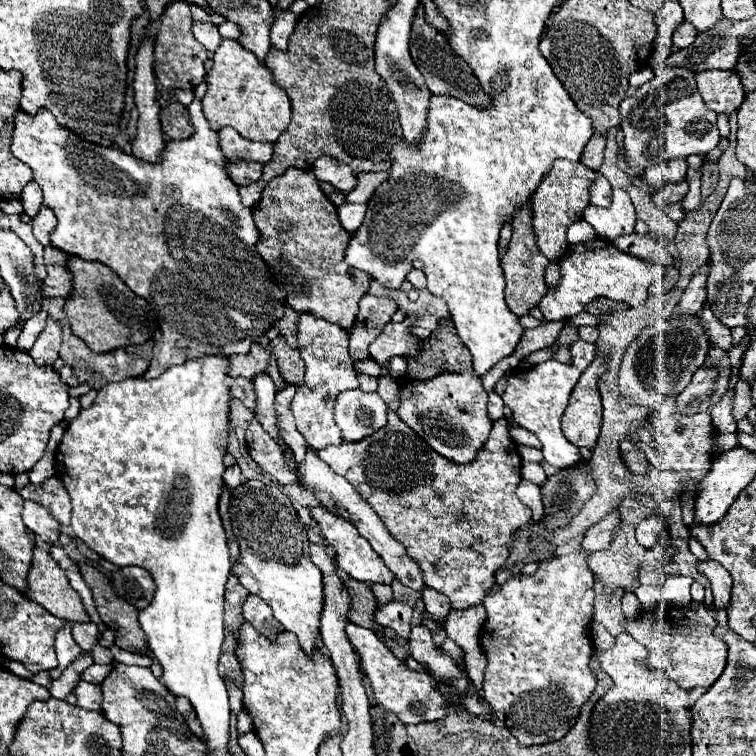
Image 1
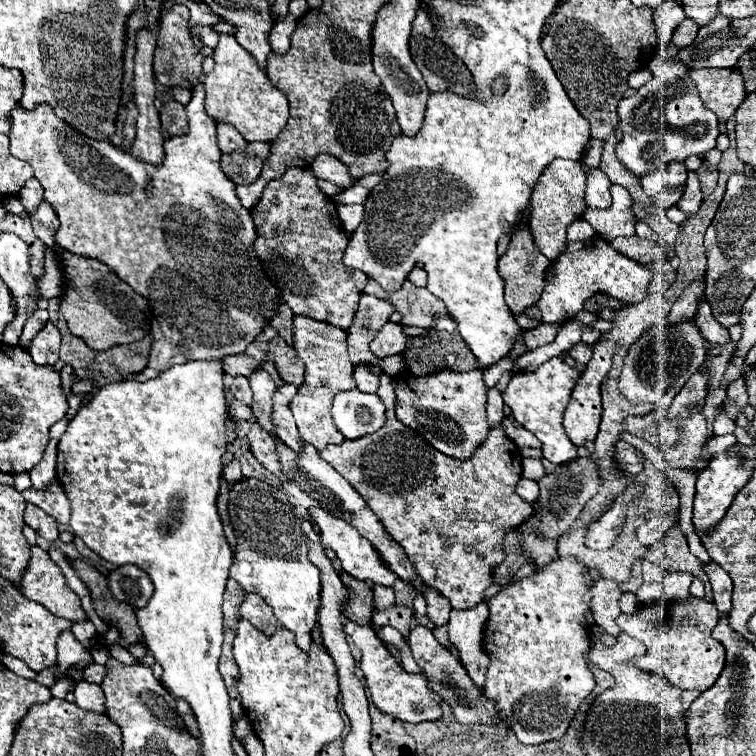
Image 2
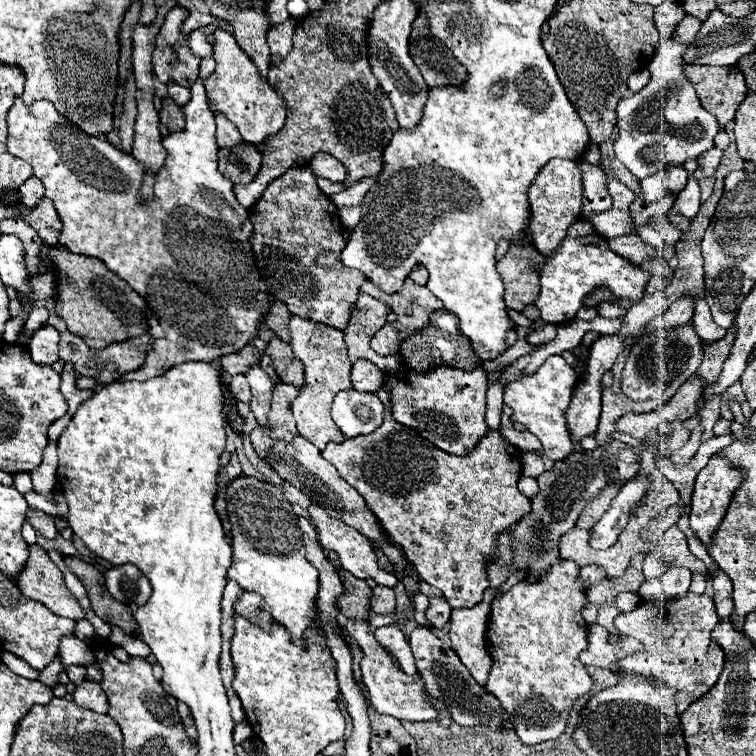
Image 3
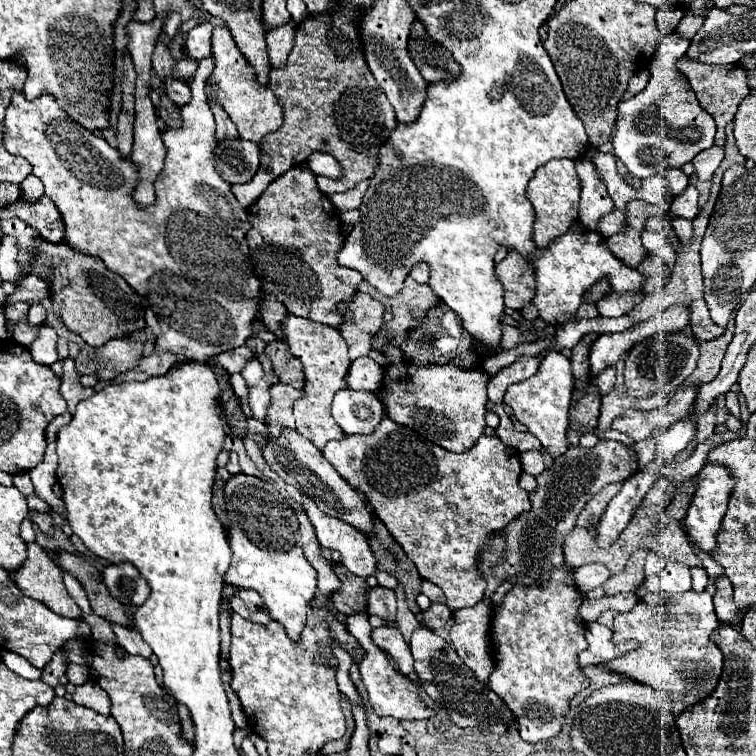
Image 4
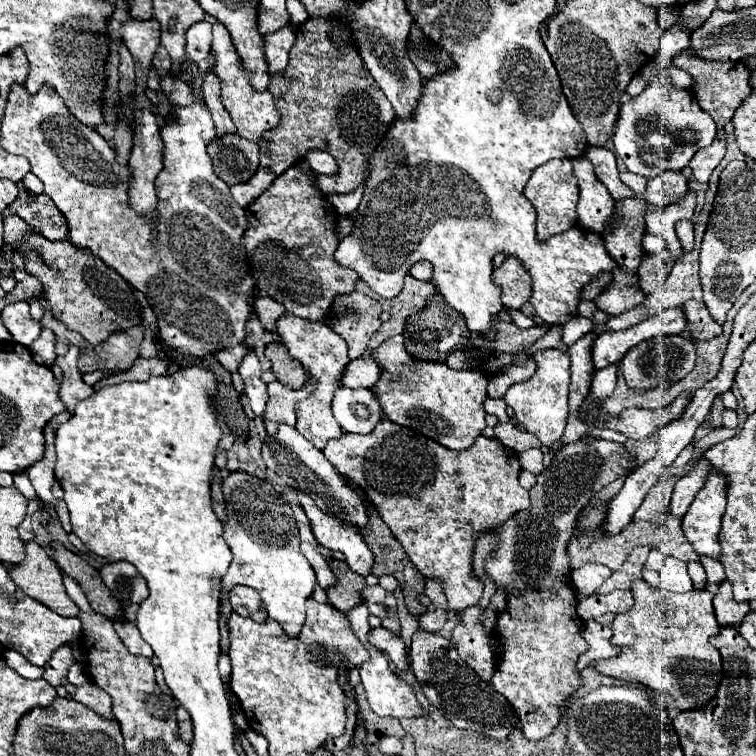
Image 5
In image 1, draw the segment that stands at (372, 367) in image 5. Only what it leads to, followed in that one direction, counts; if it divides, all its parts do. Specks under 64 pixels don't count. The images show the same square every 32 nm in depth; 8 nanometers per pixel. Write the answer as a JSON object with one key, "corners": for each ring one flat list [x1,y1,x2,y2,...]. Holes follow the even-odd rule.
{"corners":[[358,372,358,380,360,380,360,390,376,392,376,388,378,388,378,378,376,376,368,376,364,372]]}

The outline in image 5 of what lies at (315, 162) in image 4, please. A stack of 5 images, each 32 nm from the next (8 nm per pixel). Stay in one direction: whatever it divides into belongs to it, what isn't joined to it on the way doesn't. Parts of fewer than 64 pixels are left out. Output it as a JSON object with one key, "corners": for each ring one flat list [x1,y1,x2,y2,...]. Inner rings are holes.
{"corners":[[308,150,306,160,314,174,336,174,338,170,336,160,328,152,322,152,322,150]]}

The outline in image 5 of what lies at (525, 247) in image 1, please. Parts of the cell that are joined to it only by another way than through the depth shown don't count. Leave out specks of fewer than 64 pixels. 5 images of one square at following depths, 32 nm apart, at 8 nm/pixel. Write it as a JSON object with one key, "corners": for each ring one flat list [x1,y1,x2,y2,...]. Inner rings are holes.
{"corners":[[506,258,504,264,494,270,492,278,502,290,502,304,506,308,519,310,524,302,528,302,532,294,532,282,516,258]]}

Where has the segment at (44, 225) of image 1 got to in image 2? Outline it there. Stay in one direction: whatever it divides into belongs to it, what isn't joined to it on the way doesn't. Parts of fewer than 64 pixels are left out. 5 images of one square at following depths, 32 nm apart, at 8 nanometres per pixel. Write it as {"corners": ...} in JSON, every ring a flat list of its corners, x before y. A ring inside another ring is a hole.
{"corners":[[42,200,40,206,36,208,36,212,30,214,30,224,32,224,36,236,38,236,48,248,52,248,52,246,56,244,56,242,52,240,52,232,56,232,56,228,60,228,60,226,58,226,60,222,56,220,56,212,52,212,52,206,50,206,46,200]]}

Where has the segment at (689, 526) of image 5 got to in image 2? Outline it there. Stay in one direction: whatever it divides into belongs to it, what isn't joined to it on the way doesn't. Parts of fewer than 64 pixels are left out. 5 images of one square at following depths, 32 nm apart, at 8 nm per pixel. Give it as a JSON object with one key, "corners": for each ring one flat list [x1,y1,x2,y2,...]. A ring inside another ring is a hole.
{"corners":[[716,454,710,458,710,464,700,472,698,480,696,480,696,494,694,494,694,514,692,514,692,524,694,530,708,534,726,514,728,506,732,504,736,492,742,488,742,484,748,482,752,472,752,464,750,462,742,462,732,454]]}

